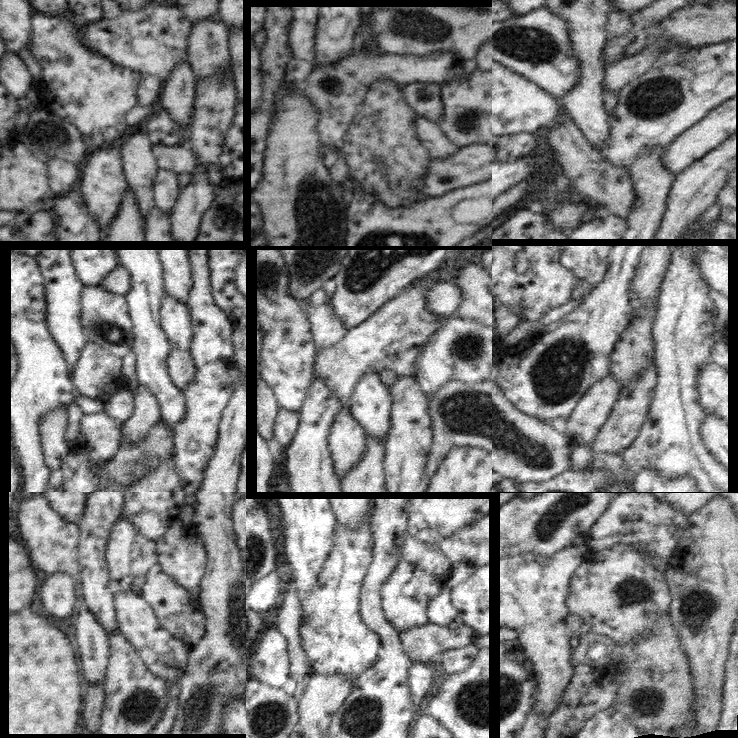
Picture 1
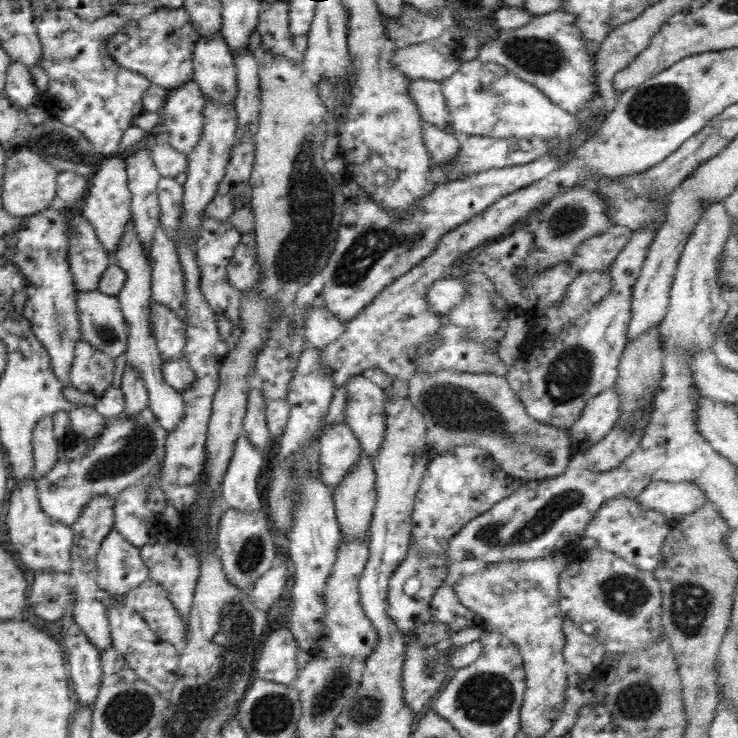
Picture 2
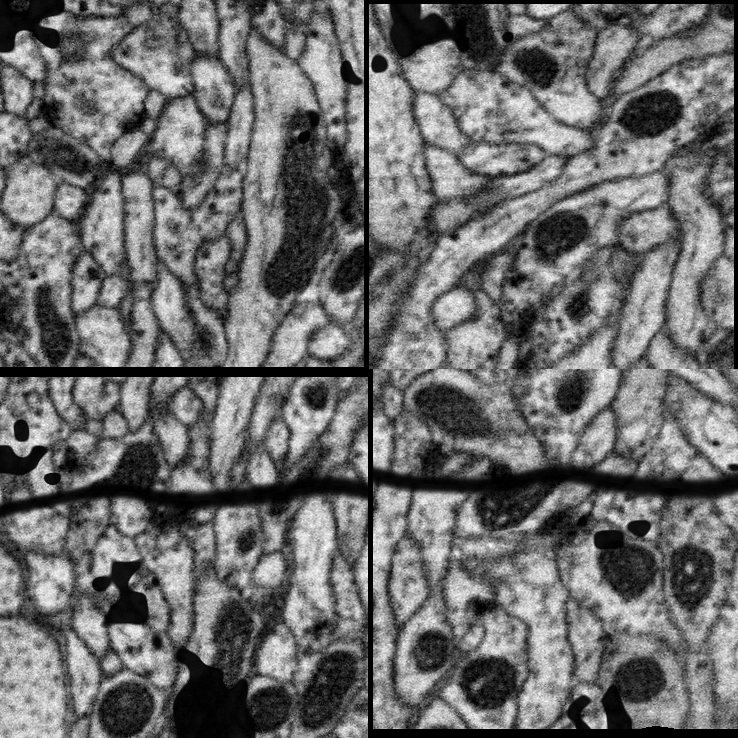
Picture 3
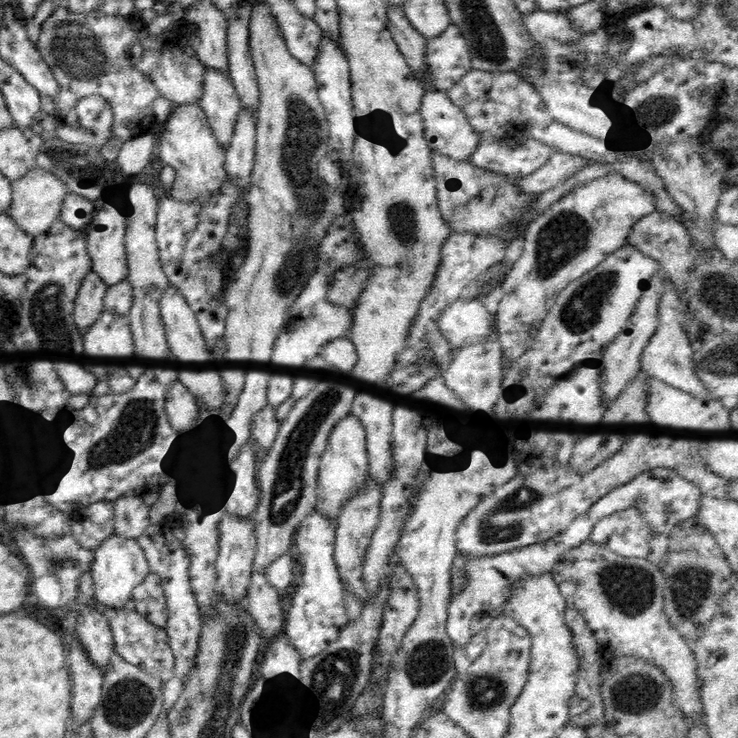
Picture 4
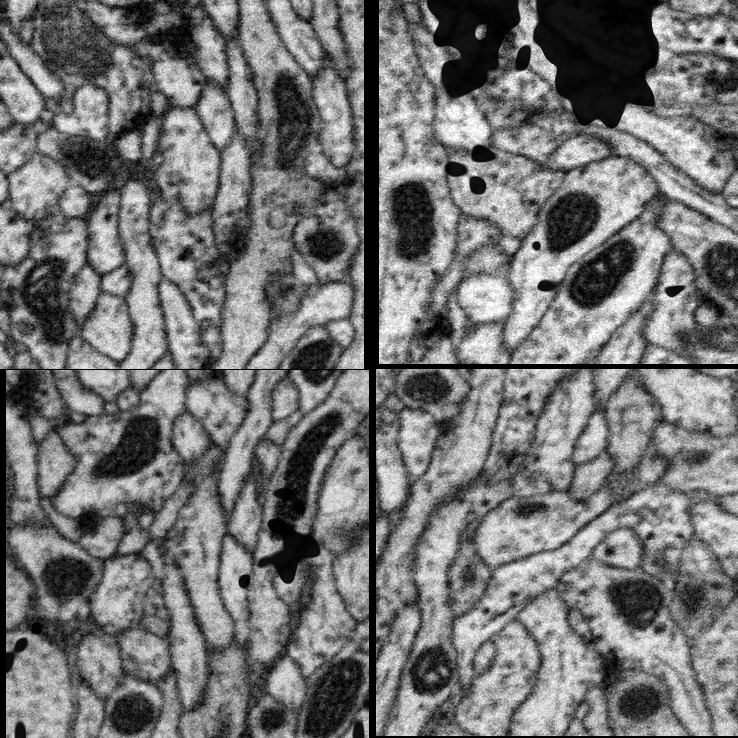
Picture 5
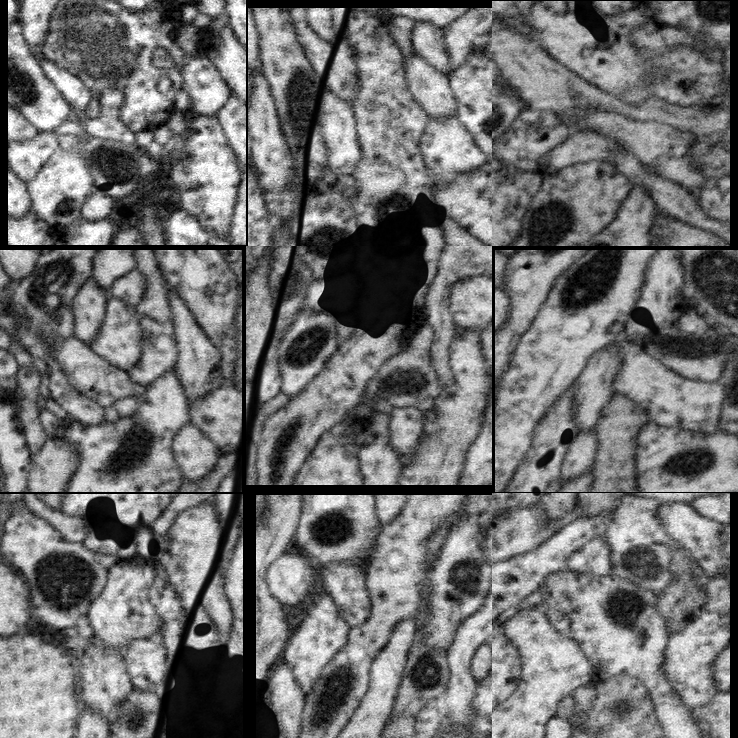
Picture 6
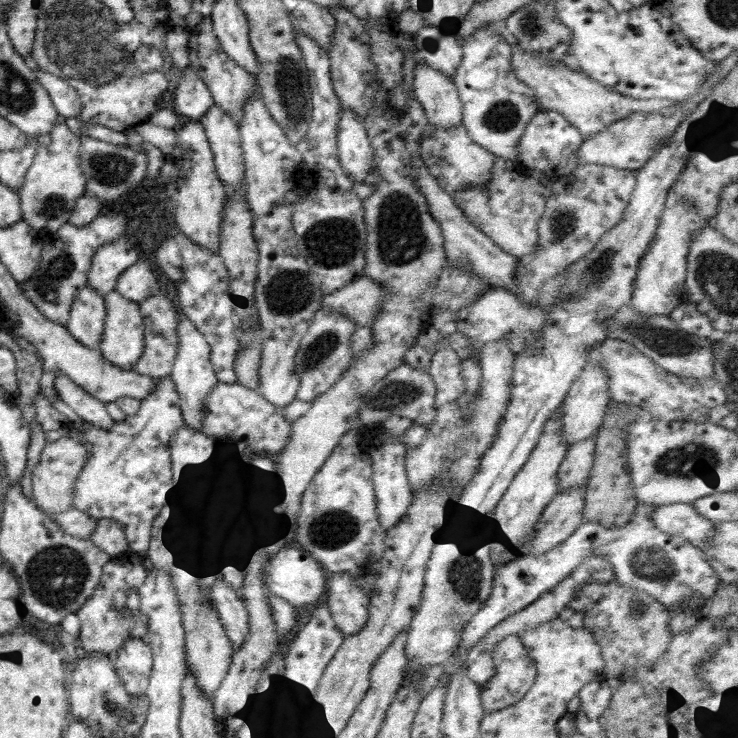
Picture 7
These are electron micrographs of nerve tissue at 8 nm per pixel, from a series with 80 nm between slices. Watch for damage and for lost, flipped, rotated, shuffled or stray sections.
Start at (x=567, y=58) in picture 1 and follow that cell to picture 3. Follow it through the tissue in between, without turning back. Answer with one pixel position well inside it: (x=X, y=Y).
(x=554, y=65)

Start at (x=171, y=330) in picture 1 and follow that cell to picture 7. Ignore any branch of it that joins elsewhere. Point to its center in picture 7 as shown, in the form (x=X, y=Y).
(x=128, y=477)

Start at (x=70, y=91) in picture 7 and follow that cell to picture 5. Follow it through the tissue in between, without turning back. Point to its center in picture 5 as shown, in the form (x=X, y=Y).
(x=31, y=64)

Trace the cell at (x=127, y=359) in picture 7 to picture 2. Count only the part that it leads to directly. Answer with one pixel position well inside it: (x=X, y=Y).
(x=103, y=326)

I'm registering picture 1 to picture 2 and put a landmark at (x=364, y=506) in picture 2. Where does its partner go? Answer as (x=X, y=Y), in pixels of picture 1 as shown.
(x=361, y=513)

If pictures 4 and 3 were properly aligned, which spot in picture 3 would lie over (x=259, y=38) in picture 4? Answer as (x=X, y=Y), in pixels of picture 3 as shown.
(x=254, y=37)

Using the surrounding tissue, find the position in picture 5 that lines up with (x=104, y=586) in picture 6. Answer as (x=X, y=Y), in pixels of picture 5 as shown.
(x=103, y=583)

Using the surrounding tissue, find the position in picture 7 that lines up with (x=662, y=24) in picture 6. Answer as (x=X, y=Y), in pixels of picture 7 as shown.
(x=676, y=25)

